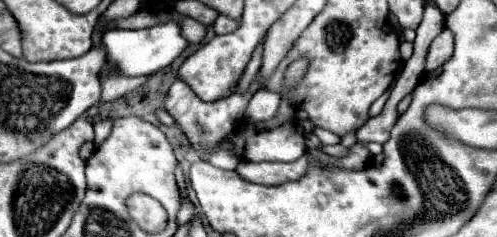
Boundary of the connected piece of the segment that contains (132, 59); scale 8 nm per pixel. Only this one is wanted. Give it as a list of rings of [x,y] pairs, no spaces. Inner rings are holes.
[[[177,22],[157,24],[153,28],[143,30],[109,30],[103,34],[105,44],[105,62],[117,70],[121,76],[149,76],[165,66],[169,66],[185,48],[187,40],[181,36]]]

